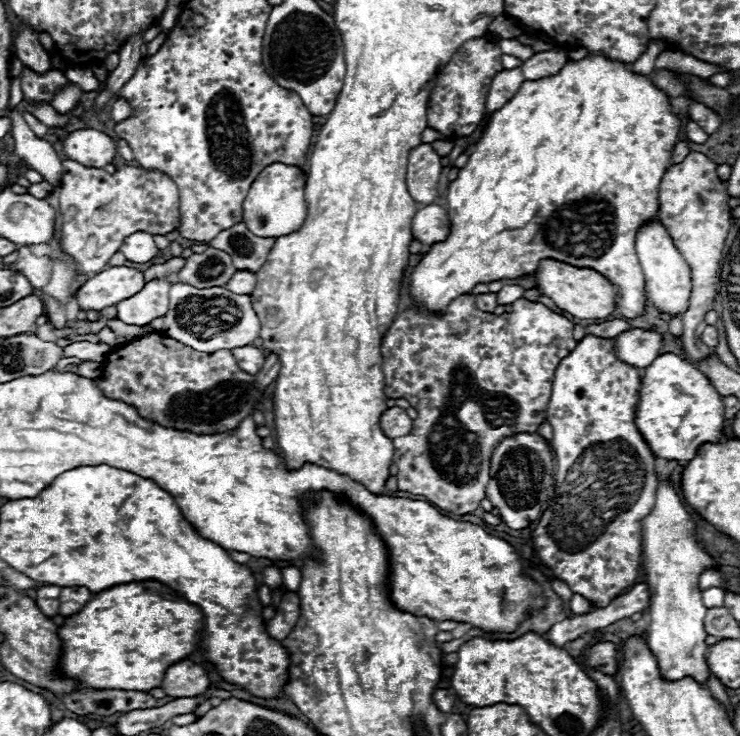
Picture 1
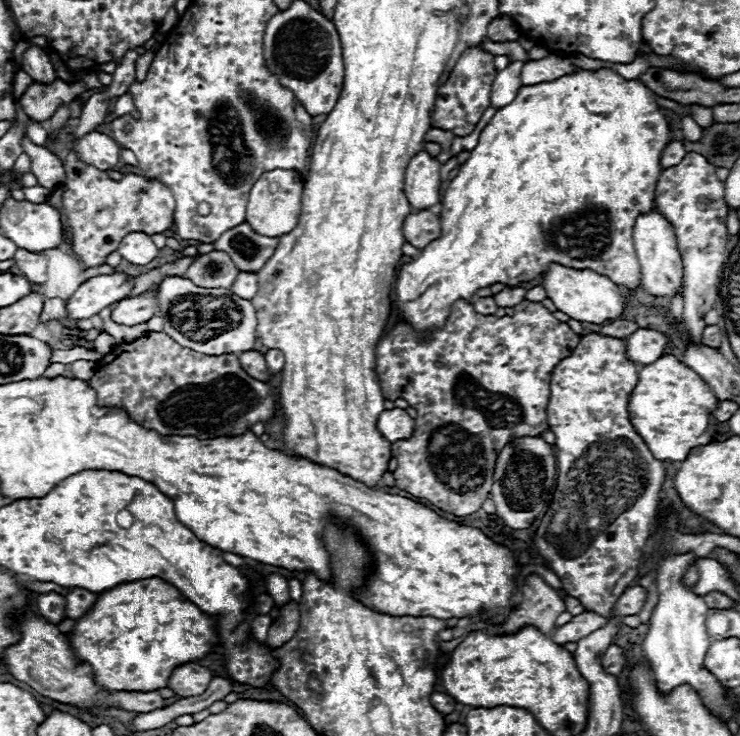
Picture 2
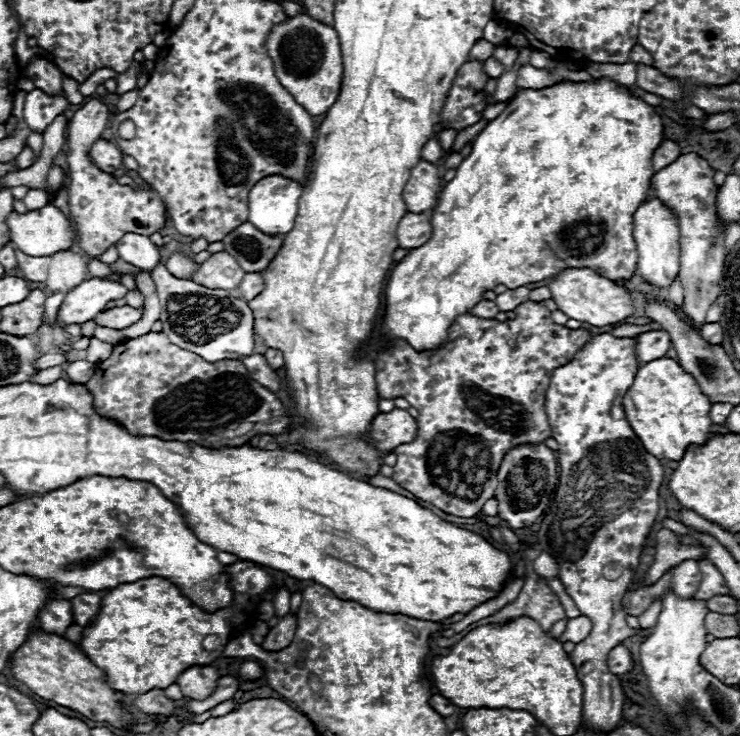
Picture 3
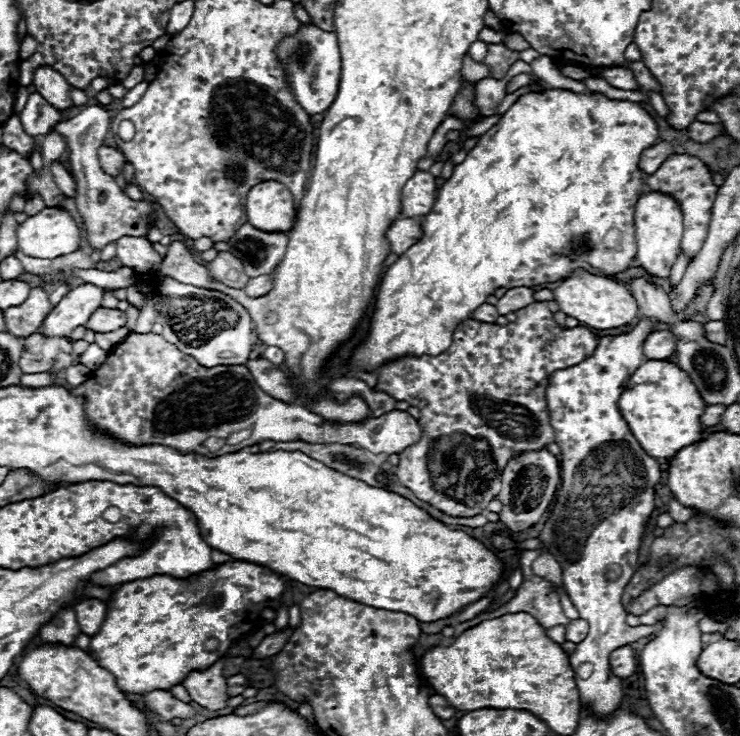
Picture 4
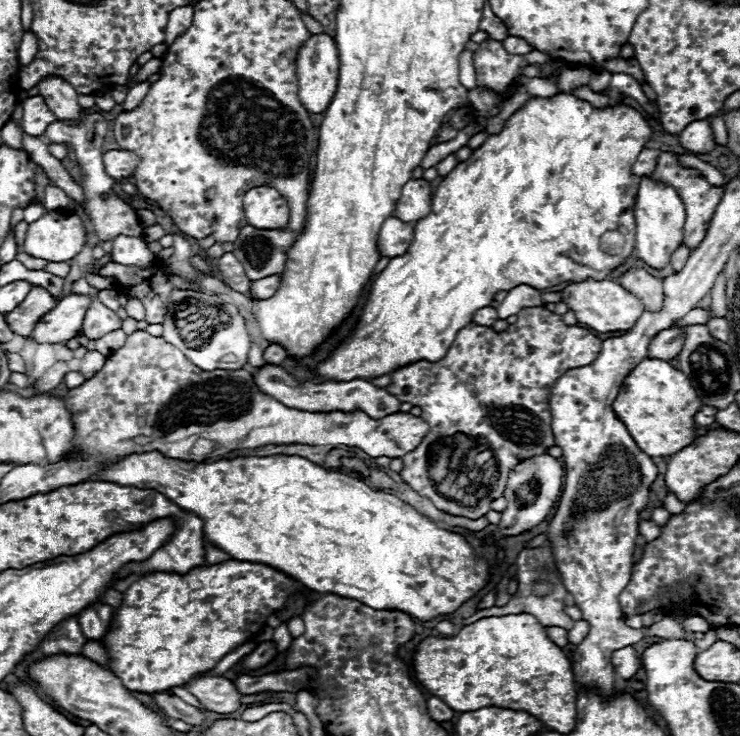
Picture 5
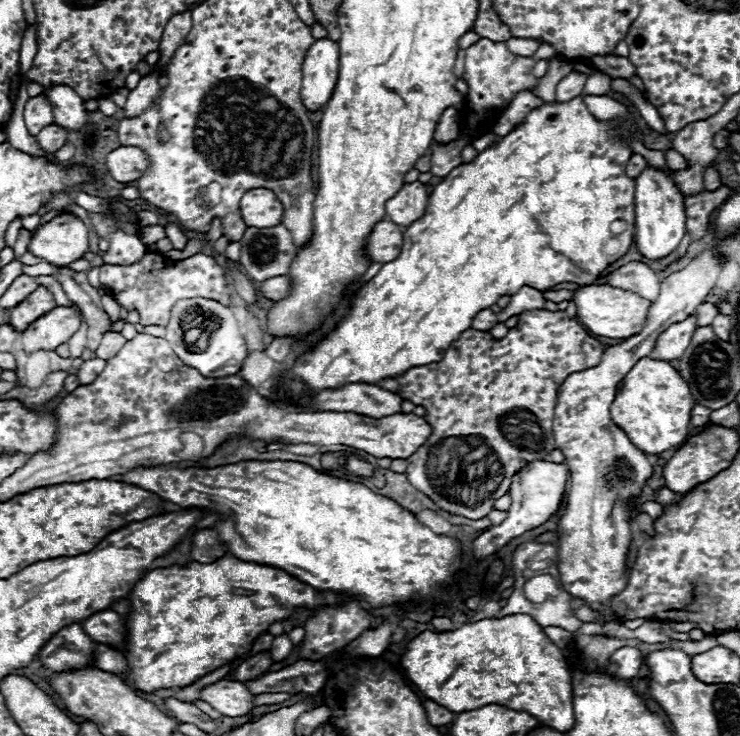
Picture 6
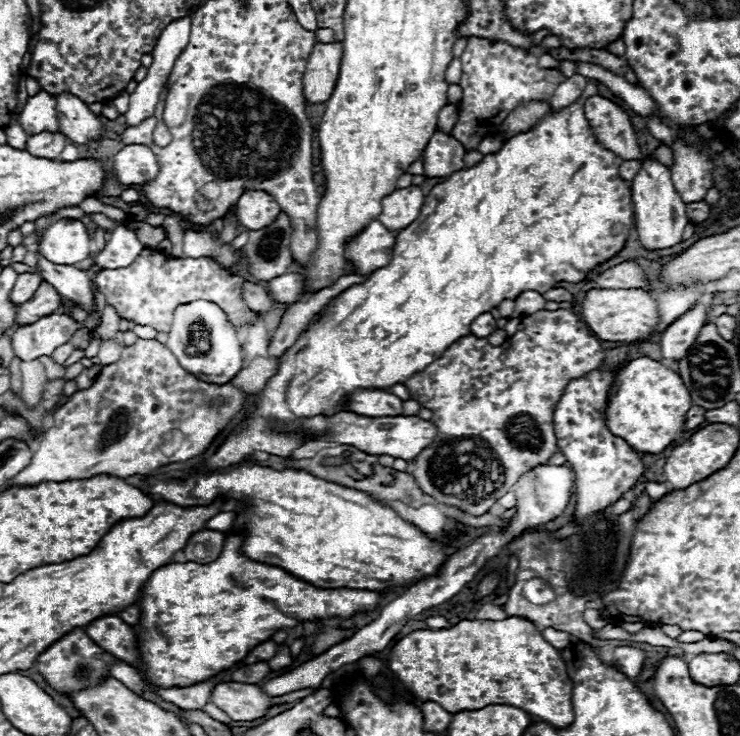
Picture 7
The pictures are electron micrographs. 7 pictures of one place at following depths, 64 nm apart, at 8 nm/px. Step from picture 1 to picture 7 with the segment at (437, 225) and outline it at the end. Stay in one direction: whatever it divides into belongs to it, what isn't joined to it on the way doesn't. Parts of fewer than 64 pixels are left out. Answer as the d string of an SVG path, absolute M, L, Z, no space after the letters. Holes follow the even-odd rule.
M378 220L370 222L370 226L346 246L346 258L358 268L356 274L368 274L386 266L392 258L396 236L396 230L388 230Z

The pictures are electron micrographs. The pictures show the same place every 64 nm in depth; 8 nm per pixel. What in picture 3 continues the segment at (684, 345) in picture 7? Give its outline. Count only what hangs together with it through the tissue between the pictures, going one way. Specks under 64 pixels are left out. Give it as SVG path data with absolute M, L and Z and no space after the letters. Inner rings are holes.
M650 330L650 332L642 332L636 338L636 356L642 364L658 360L662 356L666 356L668 348L670 348L670 336L664 330Z

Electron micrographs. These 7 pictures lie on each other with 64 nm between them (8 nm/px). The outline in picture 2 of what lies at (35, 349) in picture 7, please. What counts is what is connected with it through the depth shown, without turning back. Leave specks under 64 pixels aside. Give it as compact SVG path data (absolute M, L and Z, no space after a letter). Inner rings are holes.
M112 272L88 278L84 284L78 286L68 302L70 318L80 320L98 314L106 306L128 298L134 284L136 276L128 276L126 272Z

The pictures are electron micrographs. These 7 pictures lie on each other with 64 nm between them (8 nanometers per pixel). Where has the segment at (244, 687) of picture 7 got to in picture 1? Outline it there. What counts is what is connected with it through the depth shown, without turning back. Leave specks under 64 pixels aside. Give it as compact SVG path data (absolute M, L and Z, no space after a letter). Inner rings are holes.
M180 660L172 664L164 672L164 678L160 684L160 688L170 698L192 698L202 694L208 686L210 686L210 680L204 668L190 660Z

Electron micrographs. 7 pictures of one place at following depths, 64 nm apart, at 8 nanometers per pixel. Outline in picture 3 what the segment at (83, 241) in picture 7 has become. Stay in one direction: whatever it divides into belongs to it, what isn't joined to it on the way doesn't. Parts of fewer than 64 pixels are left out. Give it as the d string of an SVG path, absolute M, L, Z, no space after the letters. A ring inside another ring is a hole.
M52 204L26 210L26 214L12 210L6 224L14 246L28 256L50 256L72 246L74 230L70 220Z

